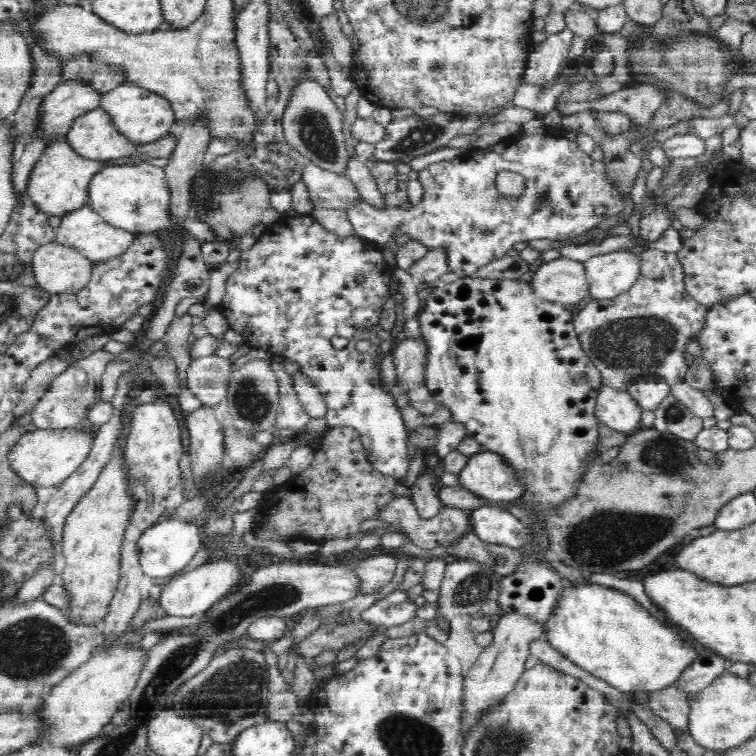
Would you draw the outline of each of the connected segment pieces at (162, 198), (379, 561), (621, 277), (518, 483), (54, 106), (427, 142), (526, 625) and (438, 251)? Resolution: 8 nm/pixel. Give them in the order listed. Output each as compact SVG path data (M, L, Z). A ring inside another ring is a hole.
M150 164L110 166L92 176L88 184L88 206L112 226L134 232L150 232L160 228L182 228L190 231L201 242L218 240L208 223L193 211L180 219L171 211L171 188L165 170Z
M380 554L362 560L356 566L356 574L362 579L360 592L372 592L390 582L395 576L397 562L397 556L392 554Z
M616 250L615 252L606 252L592 256L584 263L586 267L588 282L591 285L589 296L592 299L612 299L627 290L630 290L643 273L643 260L637 250L630 252L626 250Z
M491 450L472 455L458 475L464 488L494 502L521 499L527 490L521 472Z
M80 76L63 80L50 92L42 106L45 140L50 132L68 132L77 116L100 107L106 93L94 89L88 79Z
M467 110L440 111L426 118L416 115L404 118L395 118L387 125L387 135L382 142L375 144L373 159L377 161L394 161L410 163L414 158L433 152L440 147L446 147L446 143L459 136L466 136L476 131L482 122L492 122L495 115L483 112L468 112Z
M510 606L508 612L502 612L494 617L490 630L493 640L486 647L482 647L475 663L466 674L463 702L465 708L464 733L470 724L474 724L476 714L484 713L488 706L496 704L506 692L510 692L514 688L520 674L525 671L524 662L530 654L530 644L544 638L544 621L538 620L537 616L533 616L533 614L518 612L515 608L516 606Z
M432 246L408 271L419 285L437 282L442 274L449 271L448 247Z

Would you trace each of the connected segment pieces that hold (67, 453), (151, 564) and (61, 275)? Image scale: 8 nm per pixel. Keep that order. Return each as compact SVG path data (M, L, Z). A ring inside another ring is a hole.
M56 429L22 432L16 442L8 448L6 461L12 471L22 480L40 486L55 487L66 480L72 472L76 472L80 464L86 460L93 443L94 432L80 429Z
M168 518L150 526L138 540L136 555L143 575L157 578L177 576L194 558L197 550L203 545L202 528L190 522L182 522L178 518Z
M56 241L40 246L33 256L37 284L51 294L78 292L91 276L93 261Z

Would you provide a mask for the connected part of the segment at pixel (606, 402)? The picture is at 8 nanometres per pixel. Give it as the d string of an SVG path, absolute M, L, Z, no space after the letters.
M603 385L600 388L595 415L614 430L633 434L642 428L643 408L626 388Z

